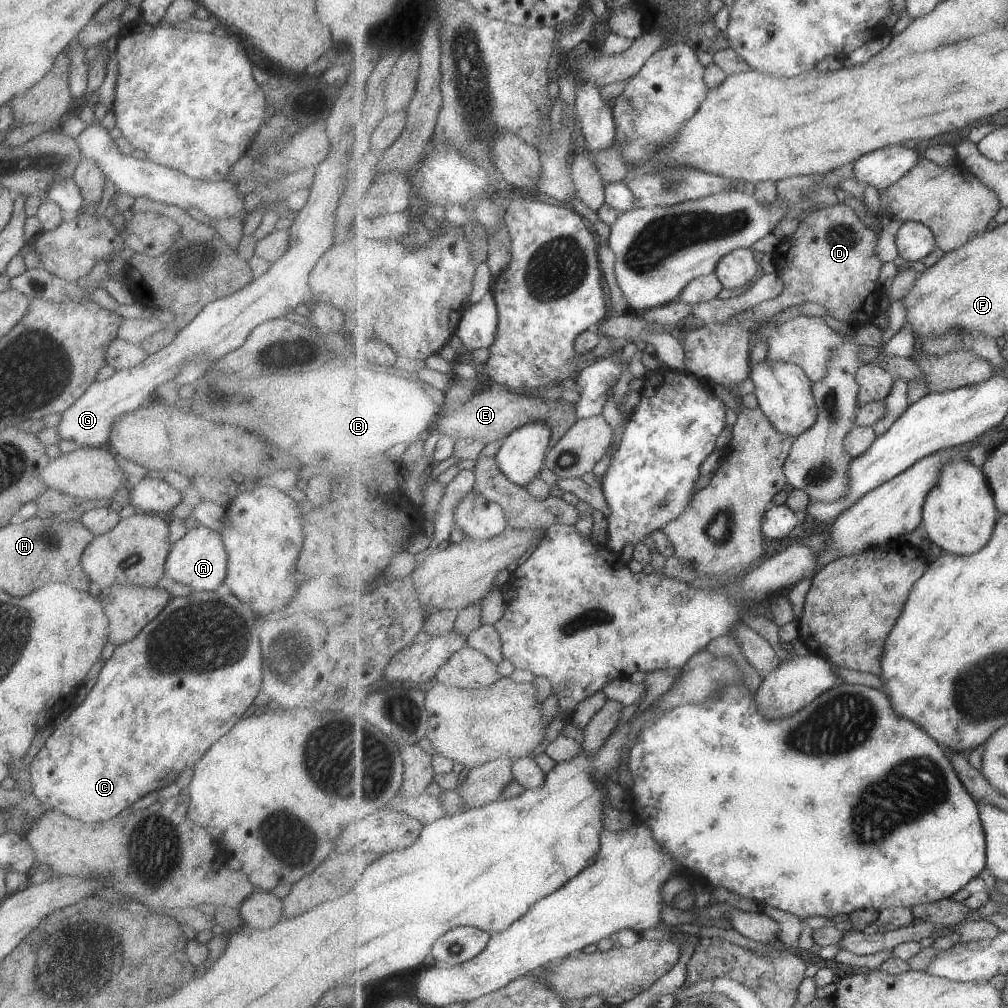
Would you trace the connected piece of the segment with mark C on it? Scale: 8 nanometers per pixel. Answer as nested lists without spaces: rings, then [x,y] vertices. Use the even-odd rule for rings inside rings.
[[[191,591],[188,596],[172,598],[163,611],[155,616],[155,619],[141,628],[133,640],[116,646],[109,660],[103,663],[95,685],[89,690],[85,700],[61,724],[53,726],[53,733],[29,765],[32,794],[45,808],[78,819],[81,823],[93,824],[109,820],[123,808],[131,806],[137,798],[150,792],[157,793],[158,790],[176,782],[181,772],[189,766],[194,766],[195,762],[198,762],[199,758],[202,758],[204,753],[242,718],[241,716],[261,689],[261,654],[259,654],[257,634],[253,630],[255,616],[247,605],[242,604],[231,594],[227,598],[220,598],[214,591]]]

